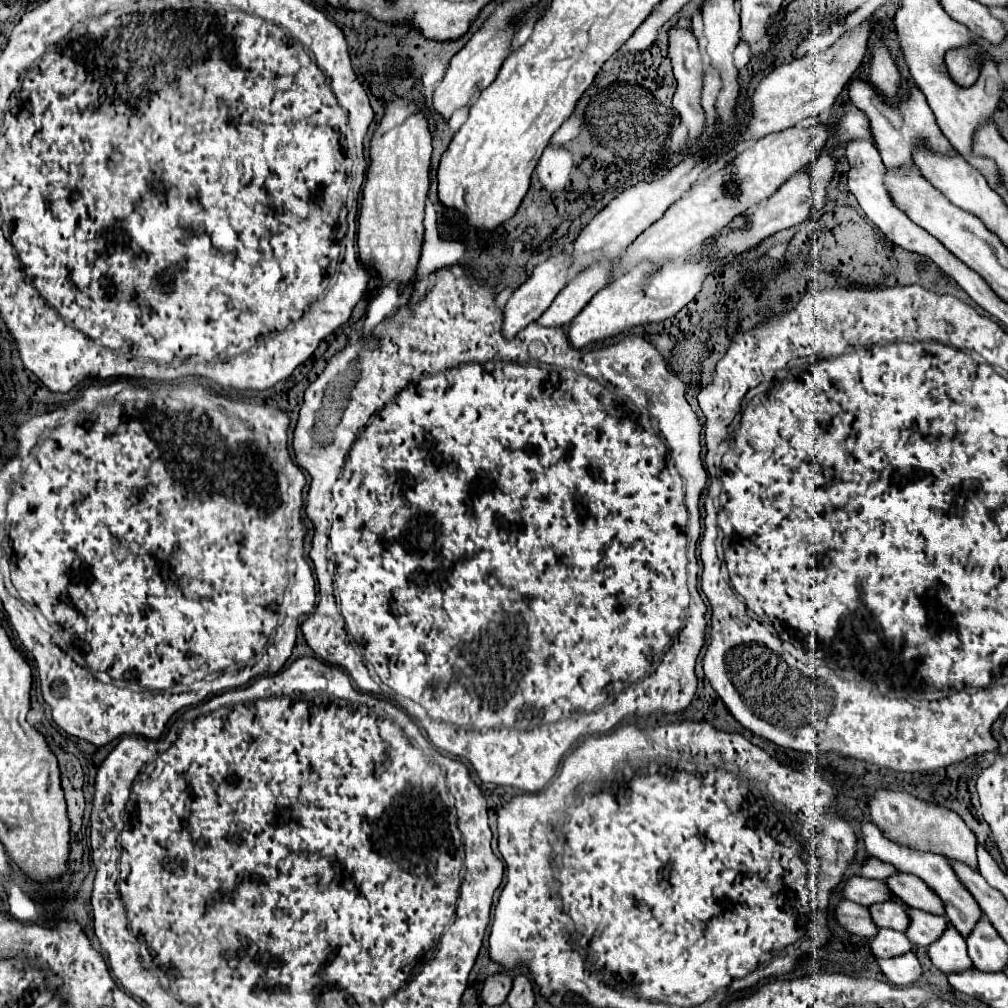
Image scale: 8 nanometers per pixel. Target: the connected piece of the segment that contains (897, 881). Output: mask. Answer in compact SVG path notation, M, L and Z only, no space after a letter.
M894 874L886 880L890 890L910 908L924 910L930 914L944 914L944 904L940 902L940 896L926 886L924 880L920 880L914 874Z

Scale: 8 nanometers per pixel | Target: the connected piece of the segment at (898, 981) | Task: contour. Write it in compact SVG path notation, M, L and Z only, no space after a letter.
M908 952L904 956L882 960L878 958L878 966L884 972L884 976L894 982L896 986L910 986L916 984L922 978L922 966L914 952Z

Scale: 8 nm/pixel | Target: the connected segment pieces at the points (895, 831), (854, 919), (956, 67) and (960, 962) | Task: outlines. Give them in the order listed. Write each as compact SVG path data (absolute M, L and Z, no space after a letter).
M878 790L870 800L870 820L884 832L886 838L898 842L900 846L908 846L918 852L940 854L944 858L964 862L976 870L976 836L952 810L918 800L906 792Z
M842 900L838 904L836 920L848 932L852 932L856 936L862 936L866 940L872 940L876 936L876 930L878 930L878 926L872 922L870 910L856 904L856 902L850 902L850 900Z
M970 46L948 50L948 54L944 58L944 66L946 66L952 82L958 82L958 86L964 86L964 88L972 86L978 78L978 74L974 70L970 70L968 50L970 50Z
M948 926L946 932L928 948L928 956L932 964L944 974L960 972L972 966L972 960L968 958L968 952L966 952L966 942L964 938L960 938L954 926Z

